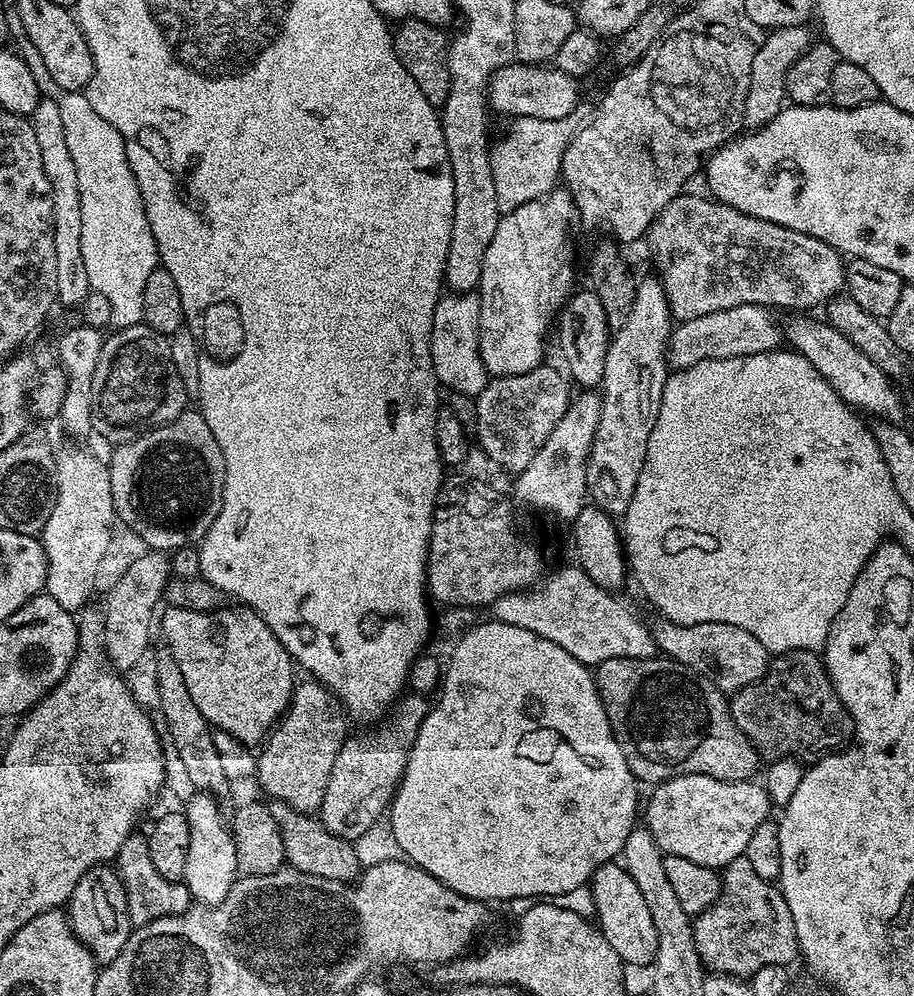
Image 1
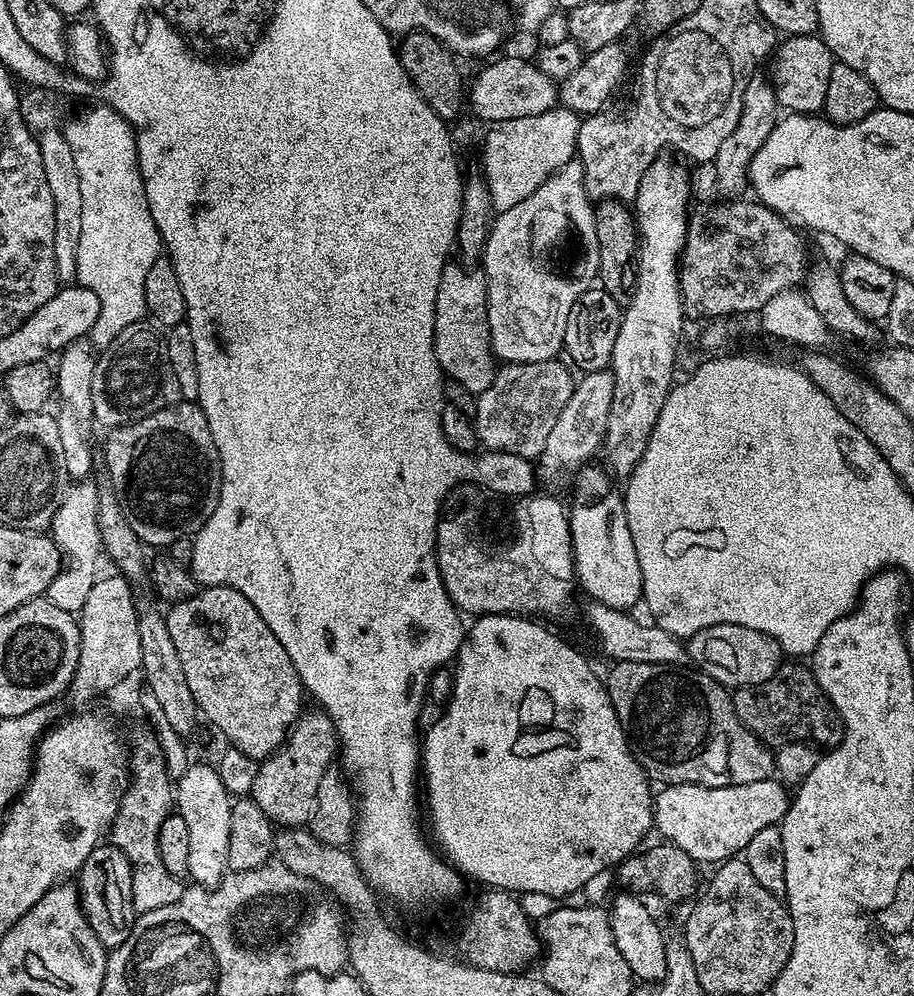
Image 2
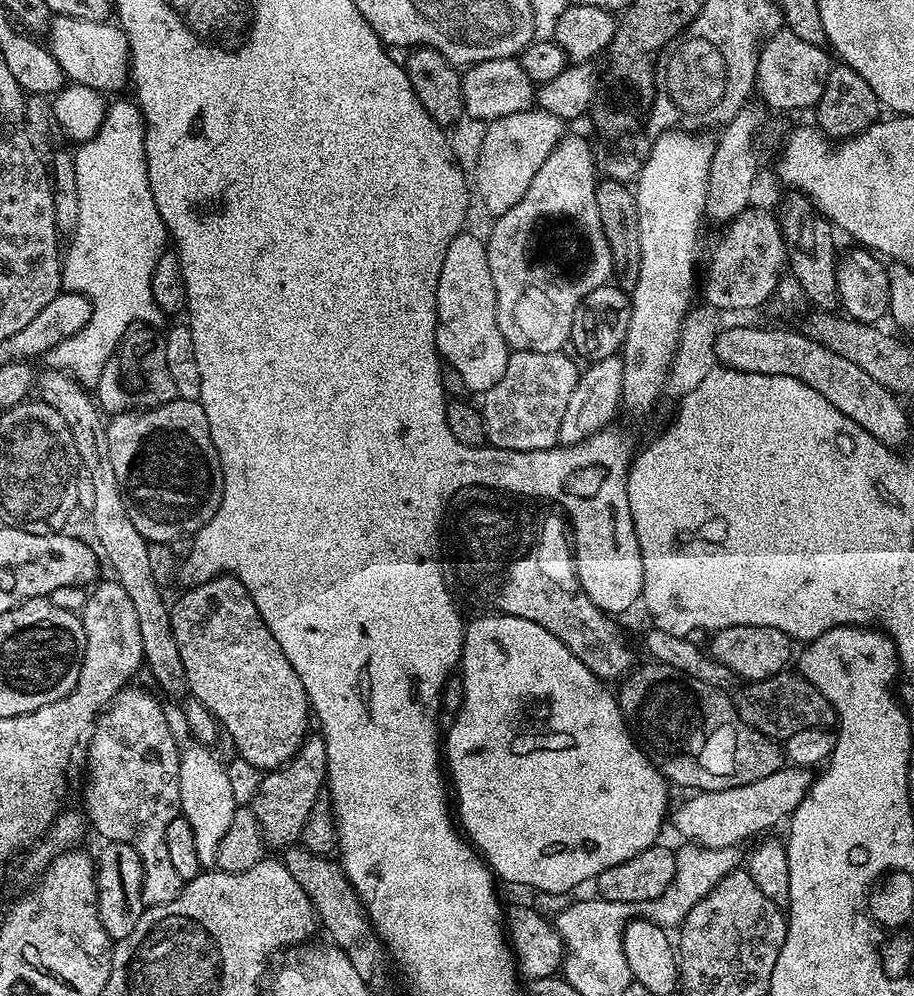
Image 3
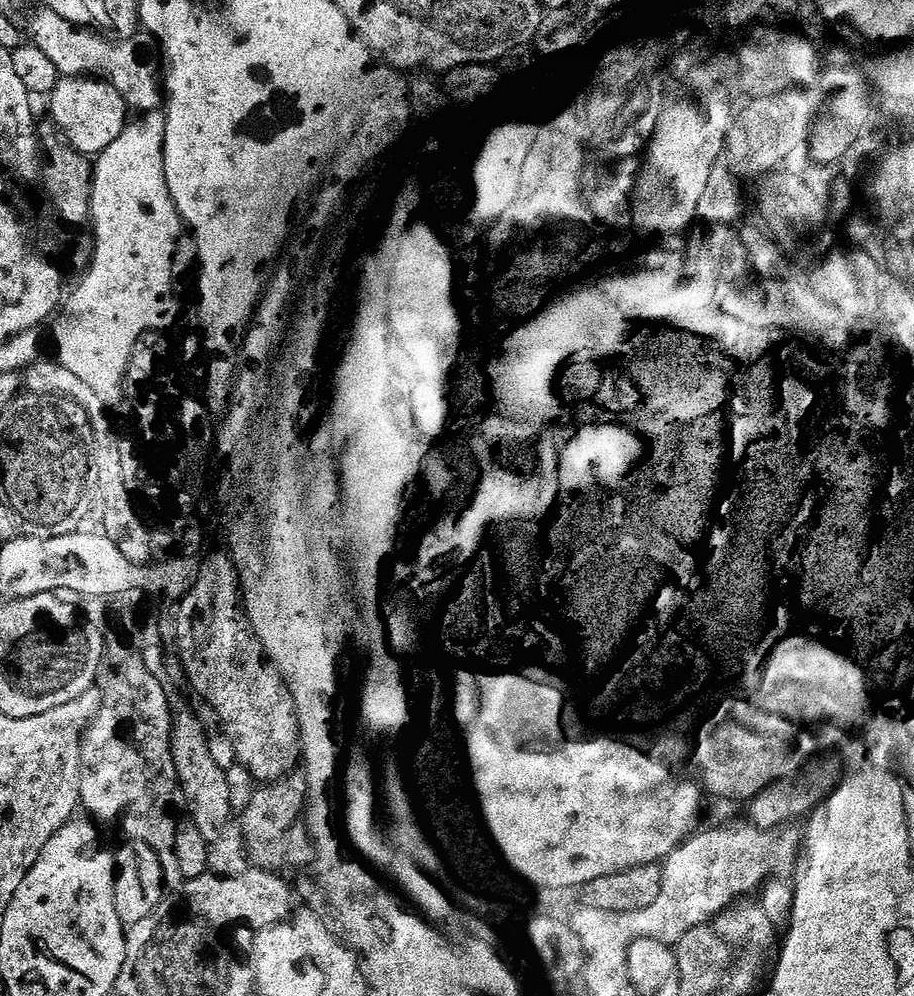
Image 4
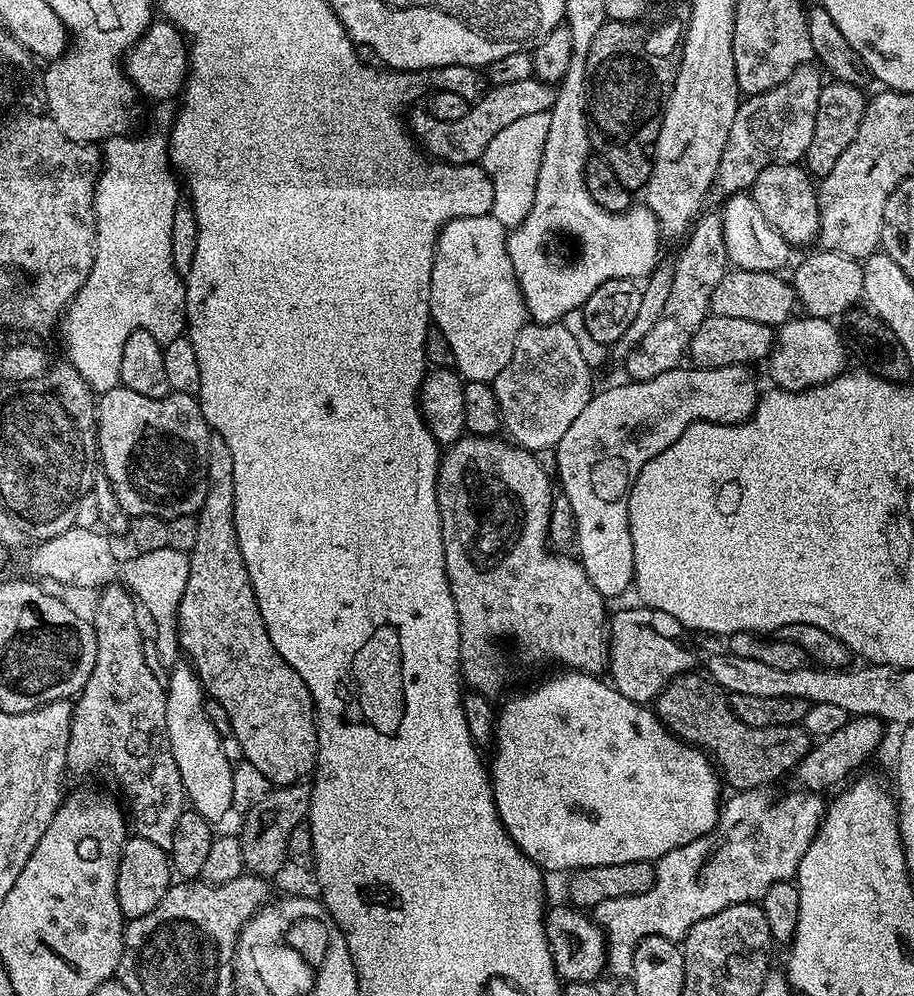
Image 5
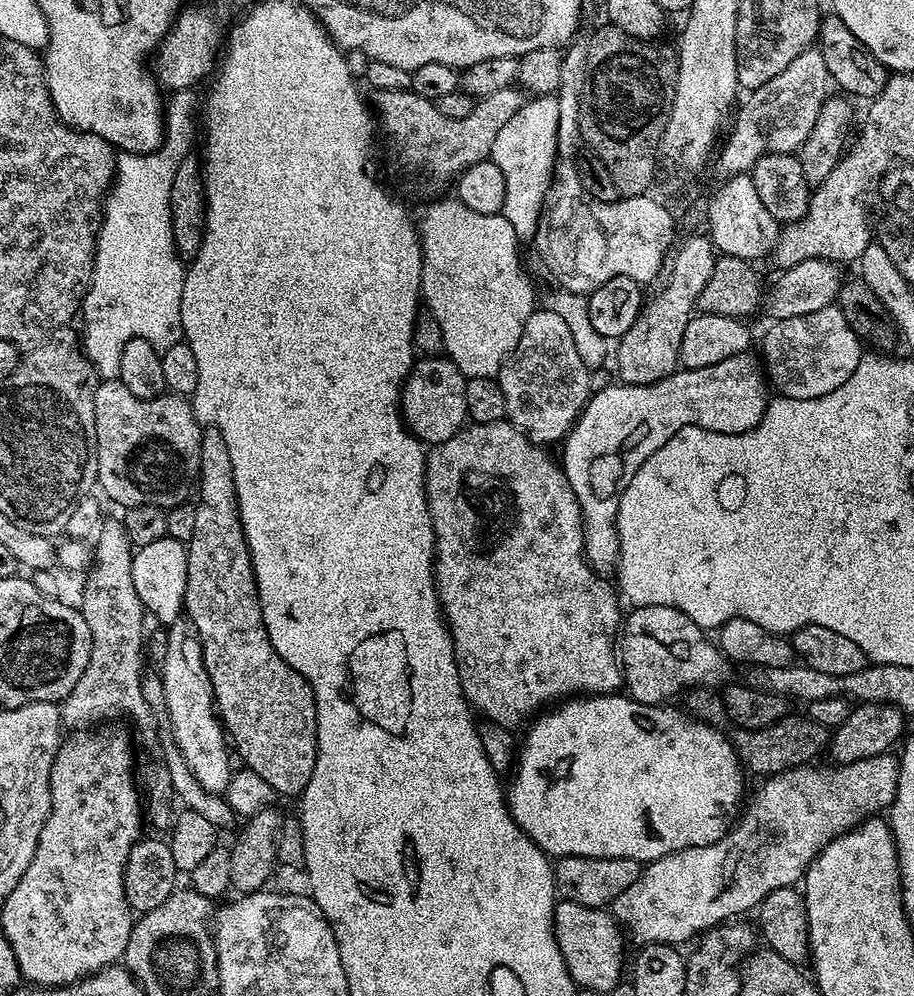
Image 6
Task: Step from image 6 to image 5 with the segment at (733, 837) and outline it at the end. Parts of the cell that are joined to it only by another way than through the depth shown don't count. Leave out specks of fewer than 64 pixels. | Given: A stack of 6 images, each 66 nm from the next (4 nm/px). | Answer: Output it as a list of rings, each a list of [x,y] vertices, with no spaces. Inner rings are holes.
[[[767,787],[763,788],[746,788],[743,790],[733,791],[732,797],[723,801],[720,809],[720,819],[717,820],[715,828],[707,832],[705,836],[694,838],[694,842],[686,842],[686,846],[678,846],[674,850],[670,850],[666,855],[661,856],[655,861],[656,877],[650,886],[650,890],[646,890],[642,894],[634,894],[626,898],[610,898],[610,902],[602,902],[594,909],[594,919],[600,925],[600,929],[604,931],[604,941],[608,943],[608,962],[606,965],[609,973],[620,976],[616,978],[628,978],[632,974],[632,955],[638,946],[638,942],[642,942],[642,938],[647,936],[661,936],[667,940],[683,941],[684,936],[698,922],[702,922],[702,918],[710,918],[710,914],[718,914],[718,910],[726,910],[731,904],[750,904],[753,902],[763,901],[766,890],[770,890],[772,884],[778,882],[786,882],[795,877],[802,854],[806,854],[806,850],[810,846],[810,842],[816,837],[816,832],[820,828],[821,822],[824,820],[826,811],[826,800],[821,793],[809,792],[807,790],[795,790],[796,792],[788,792],[785,796],[780,796],[775,800],[771,796]]]

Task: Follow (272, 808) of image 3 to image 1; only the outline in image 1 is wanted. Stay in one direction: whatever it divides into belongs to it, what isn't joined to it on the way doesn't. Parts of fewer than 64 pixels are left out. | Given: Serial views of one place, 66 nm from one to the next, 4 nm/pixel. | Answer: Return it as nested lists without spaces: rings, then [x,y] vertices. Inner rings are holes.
[[[304,678],[295,685],[288,711],[280,717],[275,728],[268,733],[259,749],[256,758],[255,783],[260,783],[262,791],[272,800],[281,800],[299,812],[309,814],[319,813],[322,806],[322,794],[326,794],[326,782],[330,782],[330,770],[334,770],[334,762],[338,758],[338,750],[342,750],[344,741],[350,735],[349,717],[344,711],[344,705],[337,700],[336,695],[324,687],[319,680]]]

